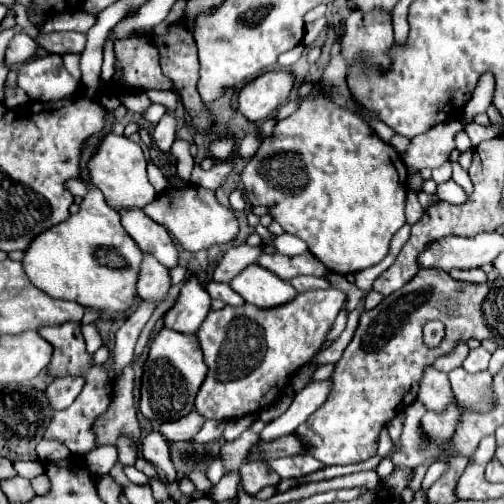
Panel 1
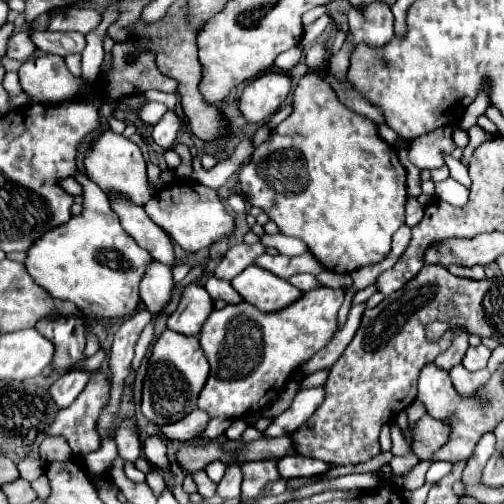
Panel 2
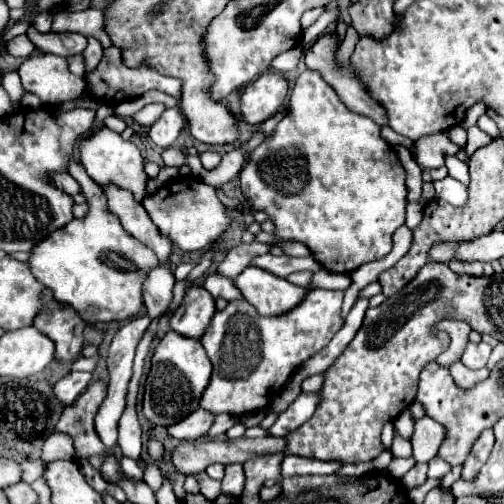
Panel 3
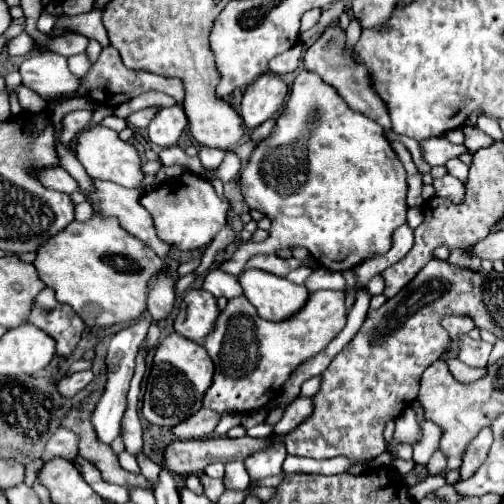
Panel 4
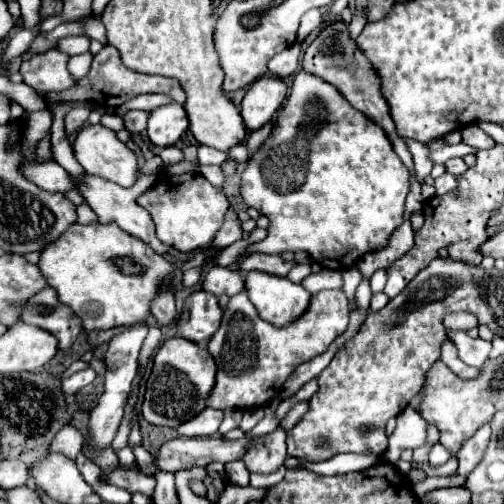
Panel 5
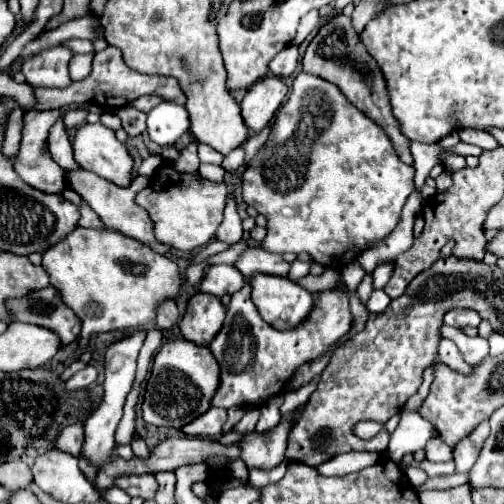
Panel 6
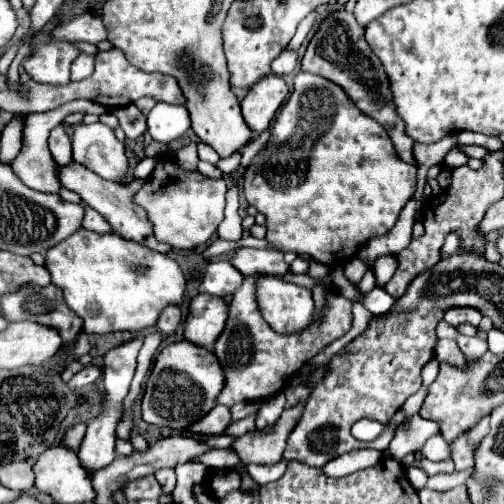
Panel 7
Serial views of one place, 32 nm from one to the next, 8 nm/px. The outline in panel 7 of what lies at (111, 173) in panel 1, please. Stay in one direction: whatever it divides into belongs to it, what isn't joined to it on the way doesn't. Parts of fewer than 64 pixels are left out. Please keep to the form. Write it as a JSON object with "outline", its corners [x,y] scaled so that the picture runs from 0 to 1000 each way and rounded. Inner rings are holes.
{"outline":[[[202,242],[155,246],[147,254],[143,313],[194,349],[234,365],[242,365],[242,353],[258,333],[246,286],[234,282],[226,258]]]}

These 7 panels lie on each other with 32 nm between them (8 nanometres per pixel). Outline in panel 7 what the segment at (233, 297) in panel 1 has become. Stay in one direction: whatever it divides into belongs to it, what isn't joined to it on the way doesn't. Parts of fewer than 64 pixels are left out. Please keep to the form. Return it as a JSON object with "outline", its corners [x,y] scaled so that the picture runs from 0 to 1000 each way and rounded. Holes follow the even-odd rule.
{"outline":[[[429,520],[409,528],[409,540],[401,548],[393,575],[401,583],[448,587],[448,583],[464,583],[468,571],[476,571],[480,556],[484,548],[456,520]]]}

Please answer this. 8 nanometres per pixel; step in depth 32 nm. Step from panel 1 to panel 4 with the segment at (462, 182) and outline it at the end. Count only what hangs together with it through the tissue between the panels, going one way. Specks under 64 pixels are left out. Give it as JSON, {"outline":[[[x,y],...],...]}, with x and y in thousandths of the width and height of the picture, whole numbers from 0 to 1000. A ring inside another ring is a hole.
{"outline":[[[897,313],[885,323],[887,341],[911,355],[915,361],[925,359],[931,331],[911,313]]]}

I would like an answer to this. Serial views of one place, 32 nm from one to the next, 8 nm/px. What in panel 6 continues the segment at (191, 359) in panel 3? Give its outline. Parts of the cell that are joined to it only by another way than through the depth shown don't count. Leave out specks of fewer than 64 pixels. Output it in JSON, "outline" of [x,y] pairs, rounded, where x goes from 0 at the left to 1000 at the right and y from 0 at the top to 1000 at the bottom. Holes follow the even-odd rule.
{"outline":[[[365,671],[333,675],[306,706],[302,742],[294,750],[282,821],[286,837],[306,845],[361,849],[417,810],[417,790],[433,770],[433,722],[409,687],[381,683]]]}

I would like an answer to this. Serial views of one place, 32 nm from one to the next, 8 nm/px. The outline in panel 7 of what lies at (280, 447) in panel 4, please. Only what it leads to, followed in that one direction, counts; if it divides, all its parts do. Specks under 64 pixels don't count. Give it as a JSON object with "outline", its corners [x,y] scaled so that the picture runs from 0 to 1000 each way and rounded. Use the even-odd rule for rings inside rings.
{"outline":[[[591,802],[575,813],[563,813],[556,833],[532,849],[532,853],[504,853],[492,857],[484,865],[476,865],[460,889],[468,893],[468,901],[476,905],[476,913],[492,925],[492,921],[520,921],[520,925],[540,925],[548,917],[560,913],[563,889],[567,889],[567,873],[571,861],[579,857],[579,849],[587,845],[587,837],[595,833],[603,813],[603,802]]]}

